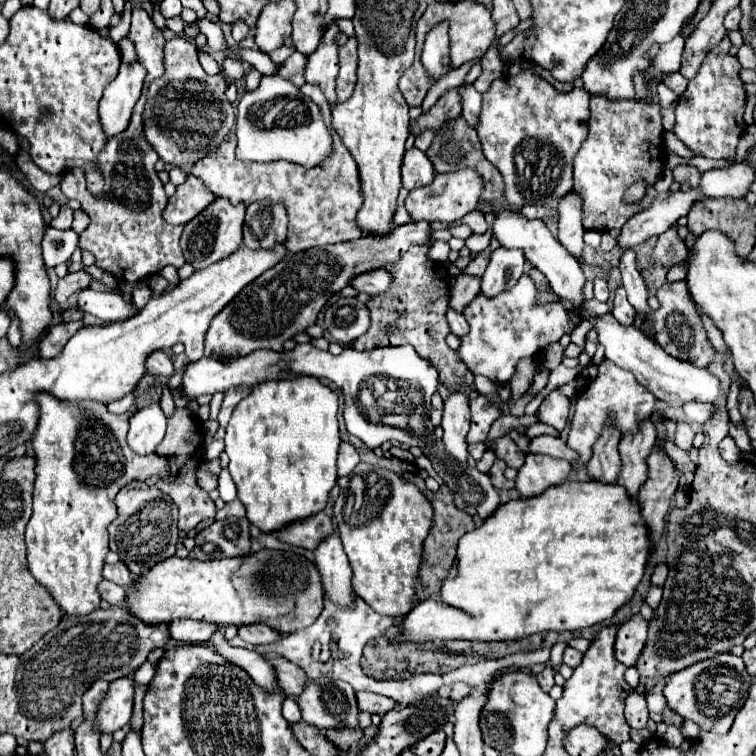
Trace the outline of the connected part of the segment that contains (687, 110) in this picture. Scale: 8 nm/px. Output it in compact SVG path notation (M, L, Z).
M725 36L703 60L701 72L689 82L683 98L679 98L675 116L675 134L677 138L695 154L721 160L735 156L735 148L739 142L739 136L745 130L743 122L743 110L745 110L745 84L739 78L741 64L735 56L729 56L731 40Z

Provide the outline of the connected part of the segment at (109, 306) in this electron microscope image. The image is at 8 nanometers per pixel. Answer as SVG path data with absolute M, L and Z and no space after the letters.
M85 288L77 294L77 308L101 318L103 322L127 320L135 312L131 300L125 296L113 292L95 292L91 288Z

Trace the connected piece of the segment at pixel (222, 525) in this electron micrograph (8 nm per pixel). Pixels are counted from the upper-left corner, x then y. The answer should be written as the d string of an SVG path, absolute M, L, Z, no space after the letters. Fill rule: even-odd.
M225 518L215 520L195 536L195 548L191 558L211 560L227 556L245 556L251 548L249 520L247 518Z

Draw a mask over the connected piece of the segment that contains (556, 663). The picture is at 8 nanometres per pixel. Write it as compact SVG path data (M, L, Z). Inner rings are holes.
M558 642L551 649L549 662L551 668L555 673L559 672L559 668L562 664L562 655L566 647L567 644L563 642Z

